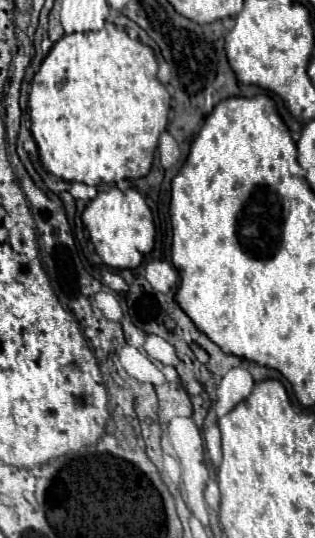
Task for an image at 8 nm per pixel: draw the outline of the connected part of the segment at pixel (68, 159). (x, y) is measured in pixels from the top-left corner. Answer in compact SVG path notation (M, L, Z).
M108 23L100 31L64 35L54 43L30 91L32 135L38 143L44 167L64 181L84 181L86 185L114 185L122 179L148 175L158 137L166 129L170 113L170 95L156 79L156 71L154 49L142 45L138 39L130 39L128 33L114 23Z

